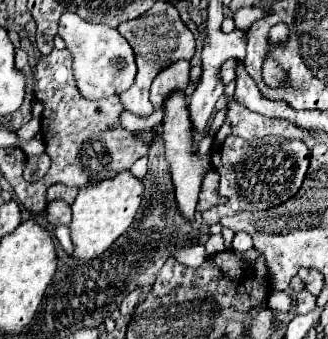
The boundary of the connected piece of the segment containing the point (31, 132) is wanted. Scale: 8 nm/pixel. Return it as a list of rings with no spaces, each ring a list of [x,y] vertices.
[[[32,118],[27,124],[23,125],[16,134],[22,140],[31,140],[40,130],[41,120]]]

